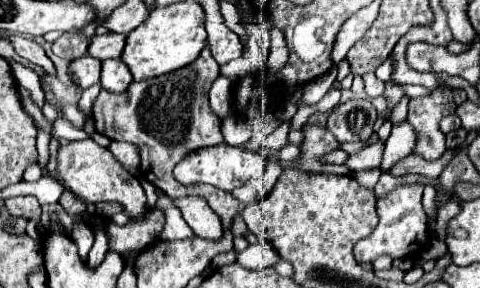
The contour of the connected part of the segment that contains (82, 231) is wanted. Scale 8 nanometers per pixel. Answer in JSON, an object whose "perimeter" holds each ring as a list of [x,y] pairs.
{"perimeter":[[[80,223],[80,225],[76,225],[74,231],[72,231],[72,239],[74,239],[74,243],[78,245],[78,255],[80,255],[80,259],[84,259],[84,263],[86,263],[88,251],[90,251],[90,247],[92,247],[92,243],[94,243],[94,233],[92,233],[92,229],[90,229],[88,225]]]}

